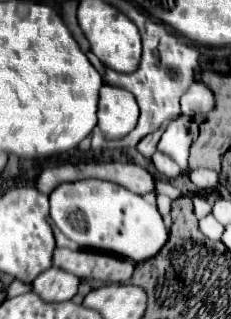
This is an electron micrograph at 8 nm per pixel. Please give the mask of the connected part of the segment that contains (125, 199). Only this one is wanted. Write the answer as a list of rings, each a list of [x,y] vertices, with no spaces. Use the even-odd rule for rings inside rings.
[[[101,179],[63,183],[49,195],[49,206],[48,219],[55,235],[55,249],[93,247],[141,263],[153,257],[167,241],[167,229],[157,207],[117,183]]]

